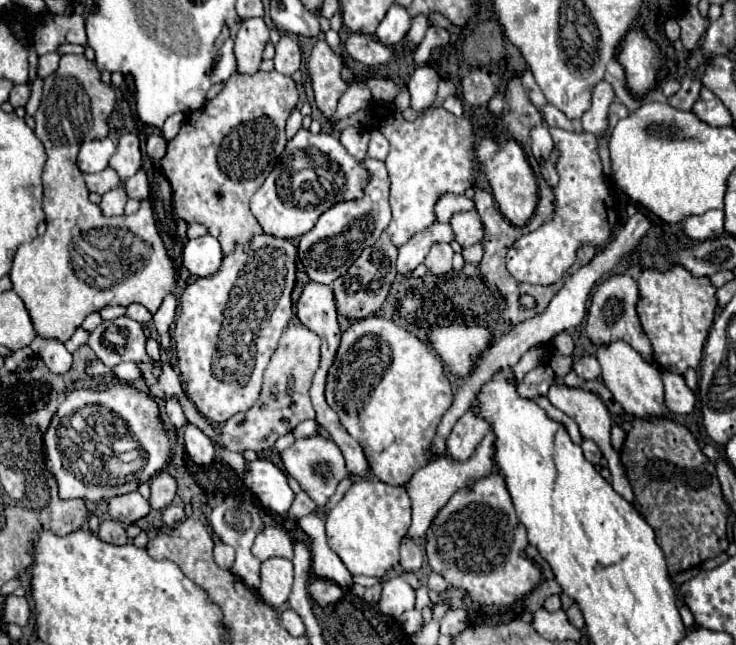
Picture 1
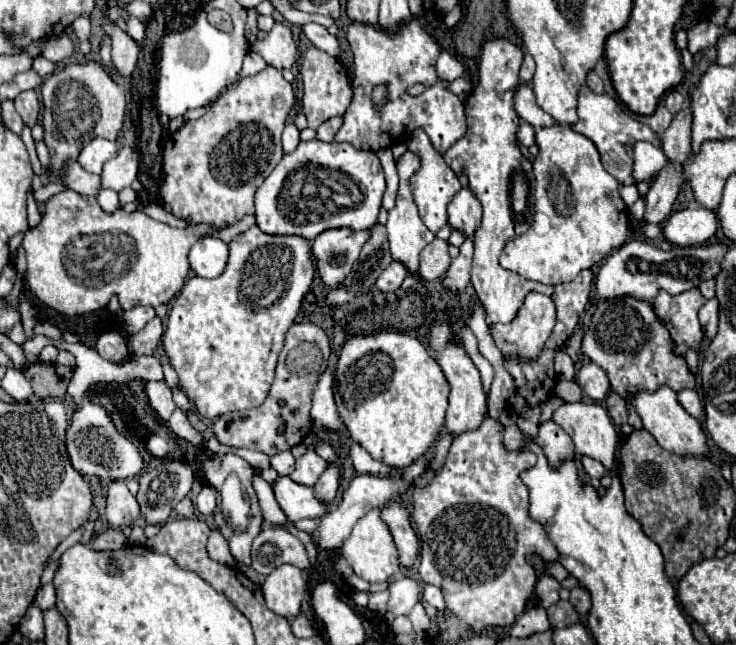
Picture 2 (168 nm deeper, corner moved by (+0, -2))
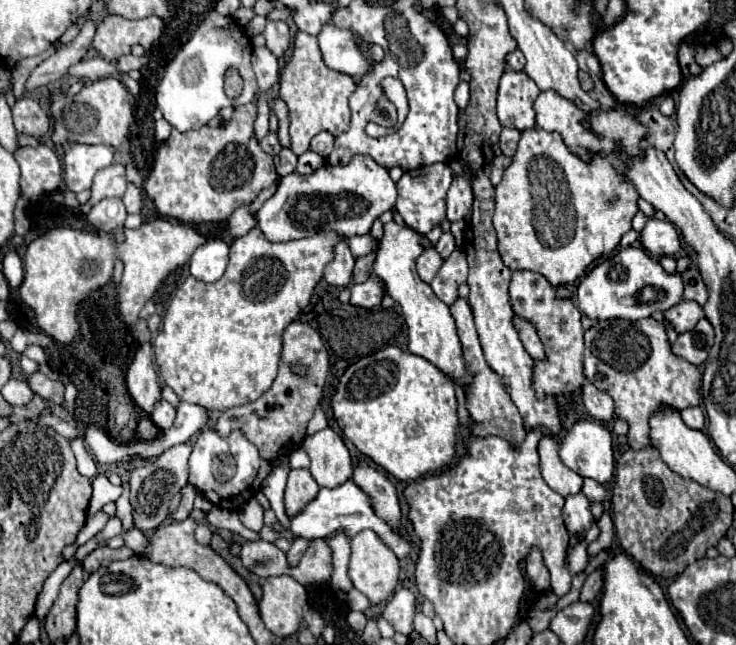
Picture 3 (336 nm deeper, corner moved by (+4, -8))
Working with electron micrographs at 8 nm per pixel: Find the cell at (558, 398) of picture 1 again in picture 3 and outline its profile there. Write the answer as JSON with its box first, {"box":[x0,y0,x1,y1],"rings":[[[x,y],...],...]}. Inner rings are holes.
{"box":[558,421,614,483],"rings":[[[578,421],[574,423],[574,427],[570,431],[564,433],[560,447],[558,447],[560,459],[562,463],[572,469],[574,473],[578,473],[580,477],[590,477],[596,479],[598,483],[608,483],[614,475],[614,455],[612,455],[612,435],[610,431],[598,423],[598,421]]]}

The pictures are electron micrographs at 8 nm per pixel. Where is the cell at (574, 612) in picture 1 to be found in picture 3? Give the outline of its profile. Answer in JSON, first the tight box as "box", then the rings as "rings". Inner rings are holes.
{"box":[580,569,602,603],"rings":[[[596,569],[588,575],[584,587],[582,587],[582,593],[580,593],[580,601],[586,601],[586,603],[596,603],[596,599],[600,597],[600,591],[602,591],[602,571]]]}

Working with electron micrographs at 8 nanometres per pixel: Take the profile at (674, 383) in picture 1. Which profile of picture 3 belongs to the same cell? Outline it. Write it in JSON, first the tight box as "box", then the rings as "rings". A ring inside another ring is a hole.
{"box":[680,407,704,431],"rings":[[[688,407],[688,409],[680,411],[680,415],[682,415],[682,419],[688,427],[700,429],[700,431],[704,429],[704,413],[702,413],[700,407]]]}

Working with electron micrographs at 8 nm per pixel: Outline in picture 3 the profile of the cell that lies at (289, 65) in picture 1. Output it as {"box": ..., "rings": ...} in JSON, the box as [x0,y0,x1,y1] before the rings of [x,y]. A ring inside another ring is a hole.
{"box":[264,21,290,57],"rings":[[[268,21],[264,29],[264,37],[266,37],[266,47],[276,57],[282,57],[290,45],[290,31],[284,21]]]}

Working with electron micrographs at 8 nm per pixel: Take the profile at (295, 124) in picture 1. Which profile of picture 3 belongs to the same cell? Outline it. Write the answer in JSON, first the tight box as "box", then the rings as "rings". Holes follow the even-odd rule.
{"box":[274,149,296,177],"rings":[[[282,149],[276,157],[274,157],[274,163],[276,163],[276,171],[280,177],[284,175],[290,175],[296,167],[296,155],[290,151],[290,149]]]}

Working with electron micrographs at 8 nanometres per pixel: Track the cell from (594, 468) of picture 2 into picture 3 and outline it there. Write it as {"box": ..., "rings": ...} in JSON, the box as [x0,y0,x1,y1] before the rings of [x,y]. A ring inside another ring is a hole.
{"box":[582,479,606,503],"rings":[[[584,479],[582,493],[586,495],[586,499],[590,503],[604,503],[604,499],[606,499],[606,489],[600,483],[596,483],[594,479]]]}

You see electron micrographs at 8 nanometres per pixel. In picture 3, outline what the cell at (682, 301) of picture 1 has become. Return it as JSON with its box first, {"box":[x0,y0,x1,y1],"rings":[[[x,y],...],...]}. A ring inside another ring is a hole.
{"box":[664,301,704,333],"rings":[[[680,301],[672,309],[664,311],[664,317],[674,325],[678,333],[684,333],[696,327],[696,323],[704,317],[704,311],[696,301]]]}

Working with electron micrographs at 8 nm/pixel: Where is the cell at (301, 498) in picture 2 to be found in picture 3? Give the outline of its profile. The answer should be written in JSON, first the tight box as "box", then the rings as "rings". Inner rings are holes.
{"box":[290,479,412,561],"rings":[[[348,479],[344,485],[334,487],[334,489],[320,489],[318,497],[310,505],[306,505],[300,515],[290,519],[290,531],[298,537],[304,537],[304,539],[316,539],[316,537],[330,539],[330,537],[340,535],[340,533],[344,533],[346,537],[352,539],[356,533],[360,533],[364,529],[372,529],[392,549],[392,553],[400,561],[410,557],[412,545],[406,539],[406,535],[402,531],[394,531],[390,523],[386,523],[384,519],[380,519],[376,515],[372,503],[370,503],[370,495],[364,493],[352,479]]]}

